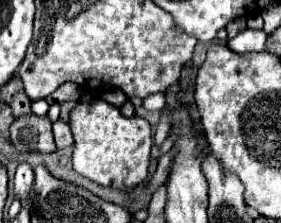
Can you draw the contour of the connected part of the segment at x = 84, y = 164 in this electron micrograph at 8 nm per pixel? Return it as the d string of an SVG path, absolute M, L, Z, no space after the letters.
M96 99L94 103L78 103L70 113L70 127L74 133L74 169L96 181L98 185L112 189L134 189L142 185L148 177L150 167L150 147L152 131L146 119L142 117L124 117L118 107Z

